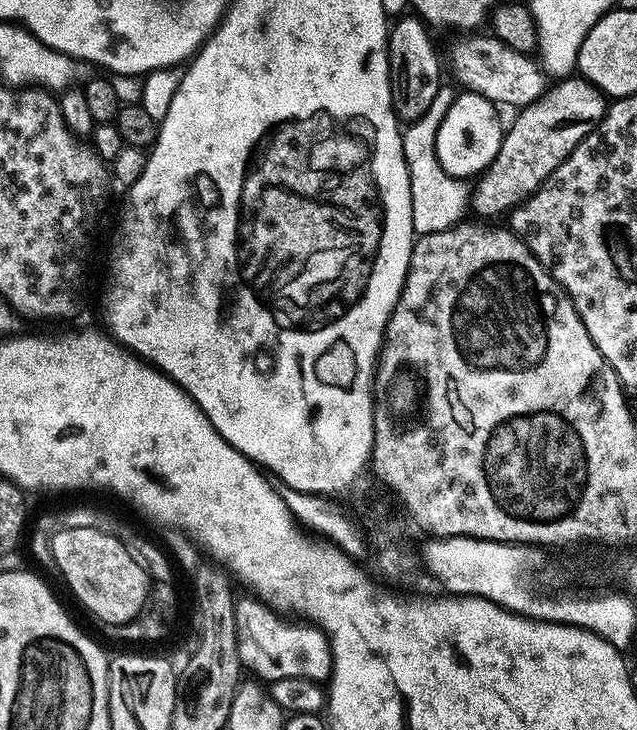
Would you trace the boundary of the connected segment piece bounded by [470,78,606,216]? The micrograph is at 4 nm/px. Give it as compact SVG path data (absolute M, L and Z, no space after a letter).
M564 78L549 87L532 104L525 104L515 113L516 121L507 125L504 141L492 165L475 181L470 204L484 216L511 213L517 204L533 196L562 166L562 162L595 130L606 111L603 92L583 78Z

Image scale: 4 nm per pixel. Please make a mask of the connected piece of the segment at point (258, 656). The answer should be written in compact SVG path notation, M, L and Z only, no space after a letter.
M255 598L236 600L237 650L241 669L253 672L253 677L264 682L282 678L308 678L324 682L332 674L332 649L328 647L328 637L315 626L304 622L289 622L281 613L269 608L262 600Z

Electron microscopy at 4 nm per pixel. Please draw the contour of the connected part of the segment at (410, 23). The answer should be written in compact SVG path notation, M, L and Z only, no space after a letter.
M415 14L404 16L391 25L388 33L388 77L392 109L397 120L405 125L414 123L434 102L434 94L442 87L440 80L440 56L428 37L429 25Z

